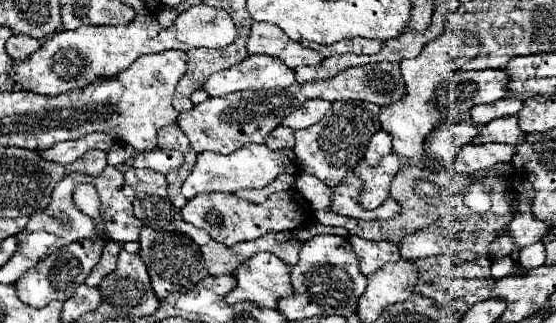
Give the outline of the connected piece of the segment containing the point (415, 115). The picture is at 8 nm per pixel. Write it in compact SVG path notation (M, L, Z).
M445 30L441 36L437 36L437 40L431 40L421 50L419 56L399 62L401 64L401 76L405 82L405 96L395 104L383 106L379 112L381 128L393 138L393 152L397 156L417 164L419 168L423 168L429 174L437 174L437 172L445 170L443 160L429 156L429 150L425 144L427 134L441 120L441 112L435 104L435 90L443 84L443 80L447 80L451 76L451 72L459 70L467 60L477 56L477 52L479 52L477 38L473 38L469 34L451 34Z

